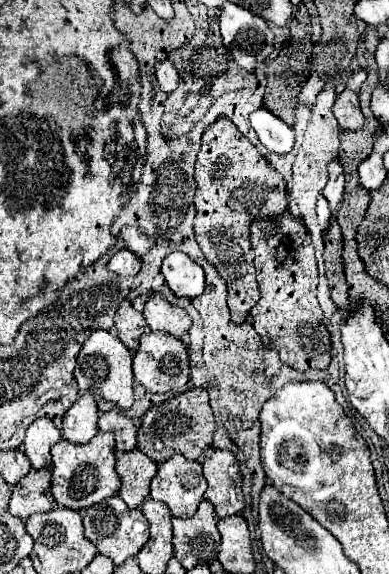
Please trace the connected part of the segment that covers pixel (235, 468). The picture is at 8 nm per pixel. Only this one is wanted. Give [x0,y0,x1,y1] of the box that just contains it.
[204,449,244,519]

